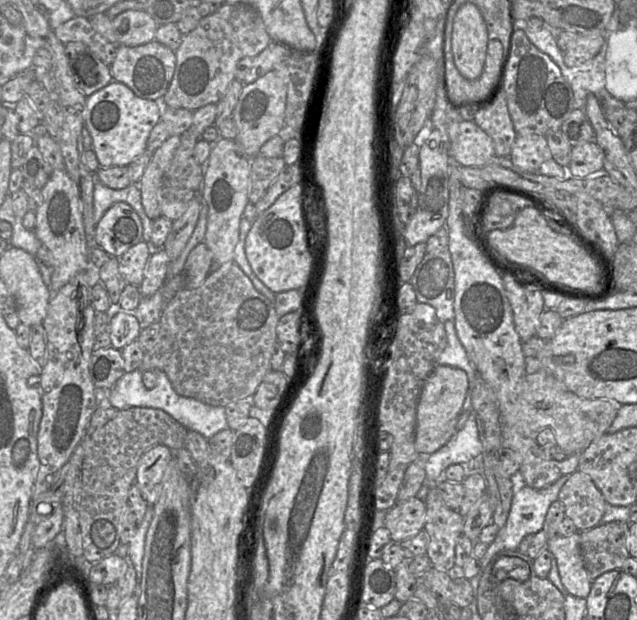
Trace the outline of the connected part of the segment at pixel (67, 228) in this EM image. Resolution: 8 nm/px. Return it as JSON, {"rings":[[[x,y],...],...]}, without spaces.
{"rings":[[[54,170],[49,181],[41,189],[41,194],[42,203],[35,211],[36,225],[34,233],[53,255],[51,293],[55,294],[74,277],[76,277],[81,284],[86,284],[92,288],[100,283],[100,268],[92,262],[89,256],[89,247],[87,245],[83,220],[82,201],[75,182],[71,179],[66,170]]]}

